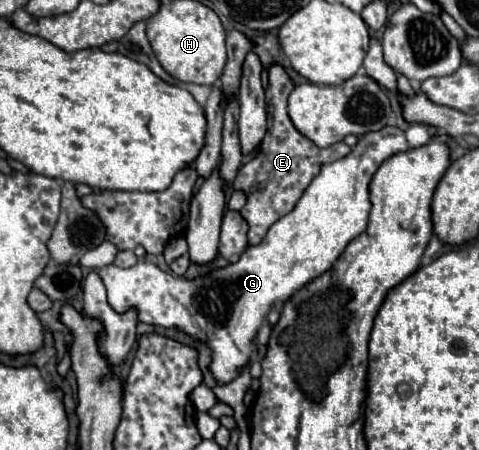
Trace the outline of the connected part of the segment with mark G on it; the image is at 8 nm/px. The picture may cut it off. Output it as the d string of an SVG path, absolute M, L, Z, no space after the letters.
M384 127L382 131L366 133L350 155L322 165L296 207L268 229L260 245L250 245L238 263L214 269L206 277L188 281L164 273L154 263L146 261L138 261L128 269L116 265L98 269L98 275L108 289L108 303L118 313L136 307L140 321L178 327L208 343L214 353L210 369L216 381L220 385L232 381L250 361L256 333L276 299L286 301L298 287L328 271L348 241L366 229L372 207L368 187L374 173L388 157L408 149L408 141L398 127Z

